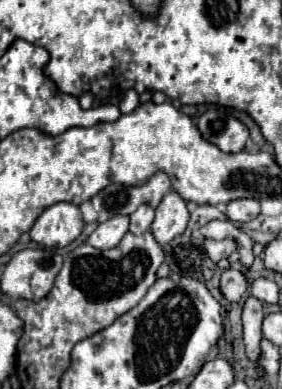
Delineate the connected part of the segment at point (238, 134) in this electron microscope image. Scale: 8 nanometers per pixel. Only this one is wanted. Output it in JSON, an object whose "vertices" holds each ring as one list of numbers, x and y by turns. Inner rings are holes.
{"vertices":[[213,106,205,114,201,114,197,128,207,142,215,144,227,154,241,152,249,140,249,130,239,120,235,120,225,108,219,106]]}

